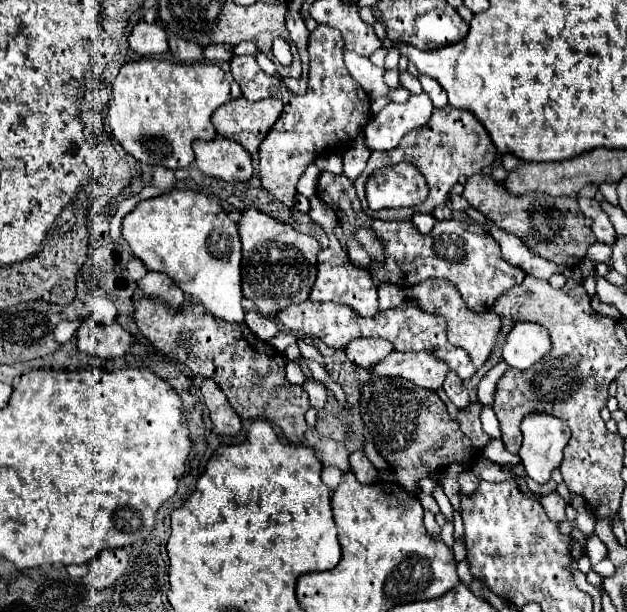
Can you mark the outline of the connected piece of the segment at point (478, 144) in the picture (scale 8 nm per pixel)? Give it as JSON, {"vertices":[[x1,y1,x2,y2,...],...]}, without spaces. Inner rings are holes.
{"vertices":[[449,104,445,108,435,108,429,124,417,132,407,133,400,140,397,148,393,148,389,152,371,152,365,170,355,180,355,190,357,190,357,196,369,216,379,218,379,220,411,220,411,216,421,208,383,208,383,210,367,208,365,180,373,170,377,170,381,166,408,161,409,158,410,162,423,172,423,176,427,176,427,184,433,190,433,208,437,208,437,206,445,204,449,190,457,184,459,176,463,176,463,174,473,176,473,174,481,172,485,166,491,166,495,154,497,154,497,148,493,146,489,132,485,132,485,126,469,110,461,110,461,108,455,108]]}

